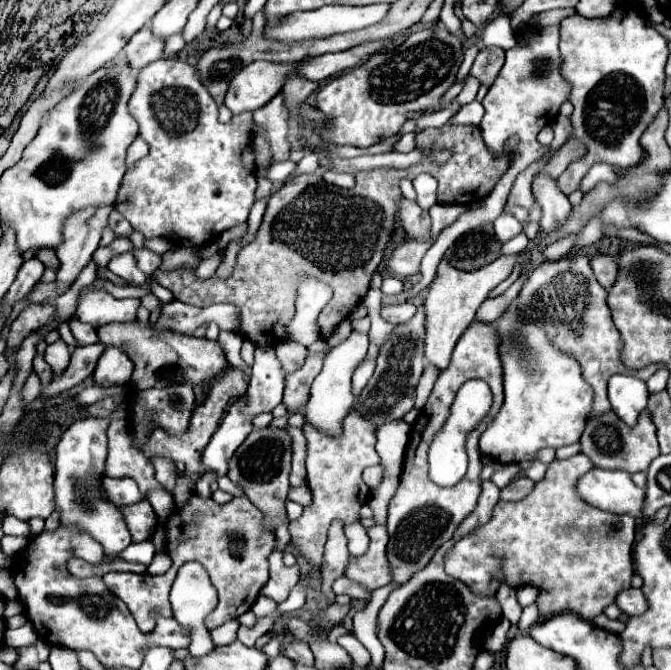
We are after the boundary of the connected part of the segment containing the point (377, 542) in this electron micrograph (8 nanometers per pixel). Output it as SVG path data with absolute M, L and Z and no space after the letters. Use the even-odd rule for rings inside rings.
M372 525L368 529L368 537L368 551L360 559L350 559L344 575L362 587L376 589L390 583L390 565L386 561L386 525Z

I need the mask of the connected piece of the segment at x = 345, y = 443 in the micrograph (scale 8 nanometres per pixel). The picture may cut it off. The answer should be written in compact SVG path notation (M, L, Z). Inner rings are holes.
M350 411L342 421L342 435L330 437L308 421L302 427L306 435L306 469L308 469L308 487L312 491L312 503L304 507L300 519L290 521L290 543L294 549L312 565L324 563L324 545L328 539L328 529L332 521L342 521L344 525L360 521L360 507L368 501L370 487L362 481L362 471L368 465L380 463L380 457L374 449L376 427L372 421L366 421L362 413Z

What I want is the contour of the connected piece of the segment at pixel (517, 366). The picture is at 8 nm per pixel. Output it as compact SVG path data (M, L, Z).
M508 307L502 313L502 317L492 323L498 333L498 351L502 357L504 405L498 417L494 417L492 425L480 437L480 451L500 463L530 461L536 457L540 449L546 447L558 449L576 443L584 431L586 417L590 415L592 399L594 399L594 391L584 381L580 365L574 359L574 355L562 353L558 347L554 347L554 343L546 337L546 331L540 325L534 325L534 321L530 321L530 325L522 325L522 321L530 321L530 319L522 317L522 313L518 313L516 307Z

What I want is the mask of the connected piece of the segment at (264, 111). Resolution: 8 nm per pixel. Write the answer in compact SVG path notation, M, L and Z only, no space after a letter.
M276 95L270 103L254 113L254 121L258 123L258 133L254 135L254 155L256 165L266 163L272 159L274 163L288 159L288 113L282 101L282 95Z

